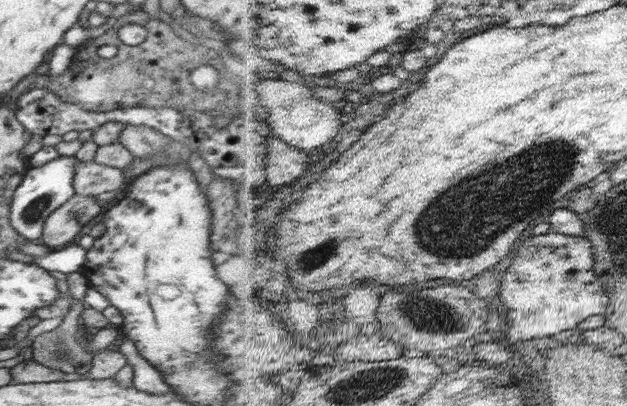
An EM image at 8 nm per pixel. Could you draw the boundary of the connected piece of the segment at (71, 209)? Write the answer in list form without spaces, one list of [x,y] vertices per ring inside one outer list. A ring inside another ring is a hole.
[[[75,194],[68,203],[46,217],[38,242],[53,250],[73,244],[80,230],[102,212],[103,205],[94,196]]]

